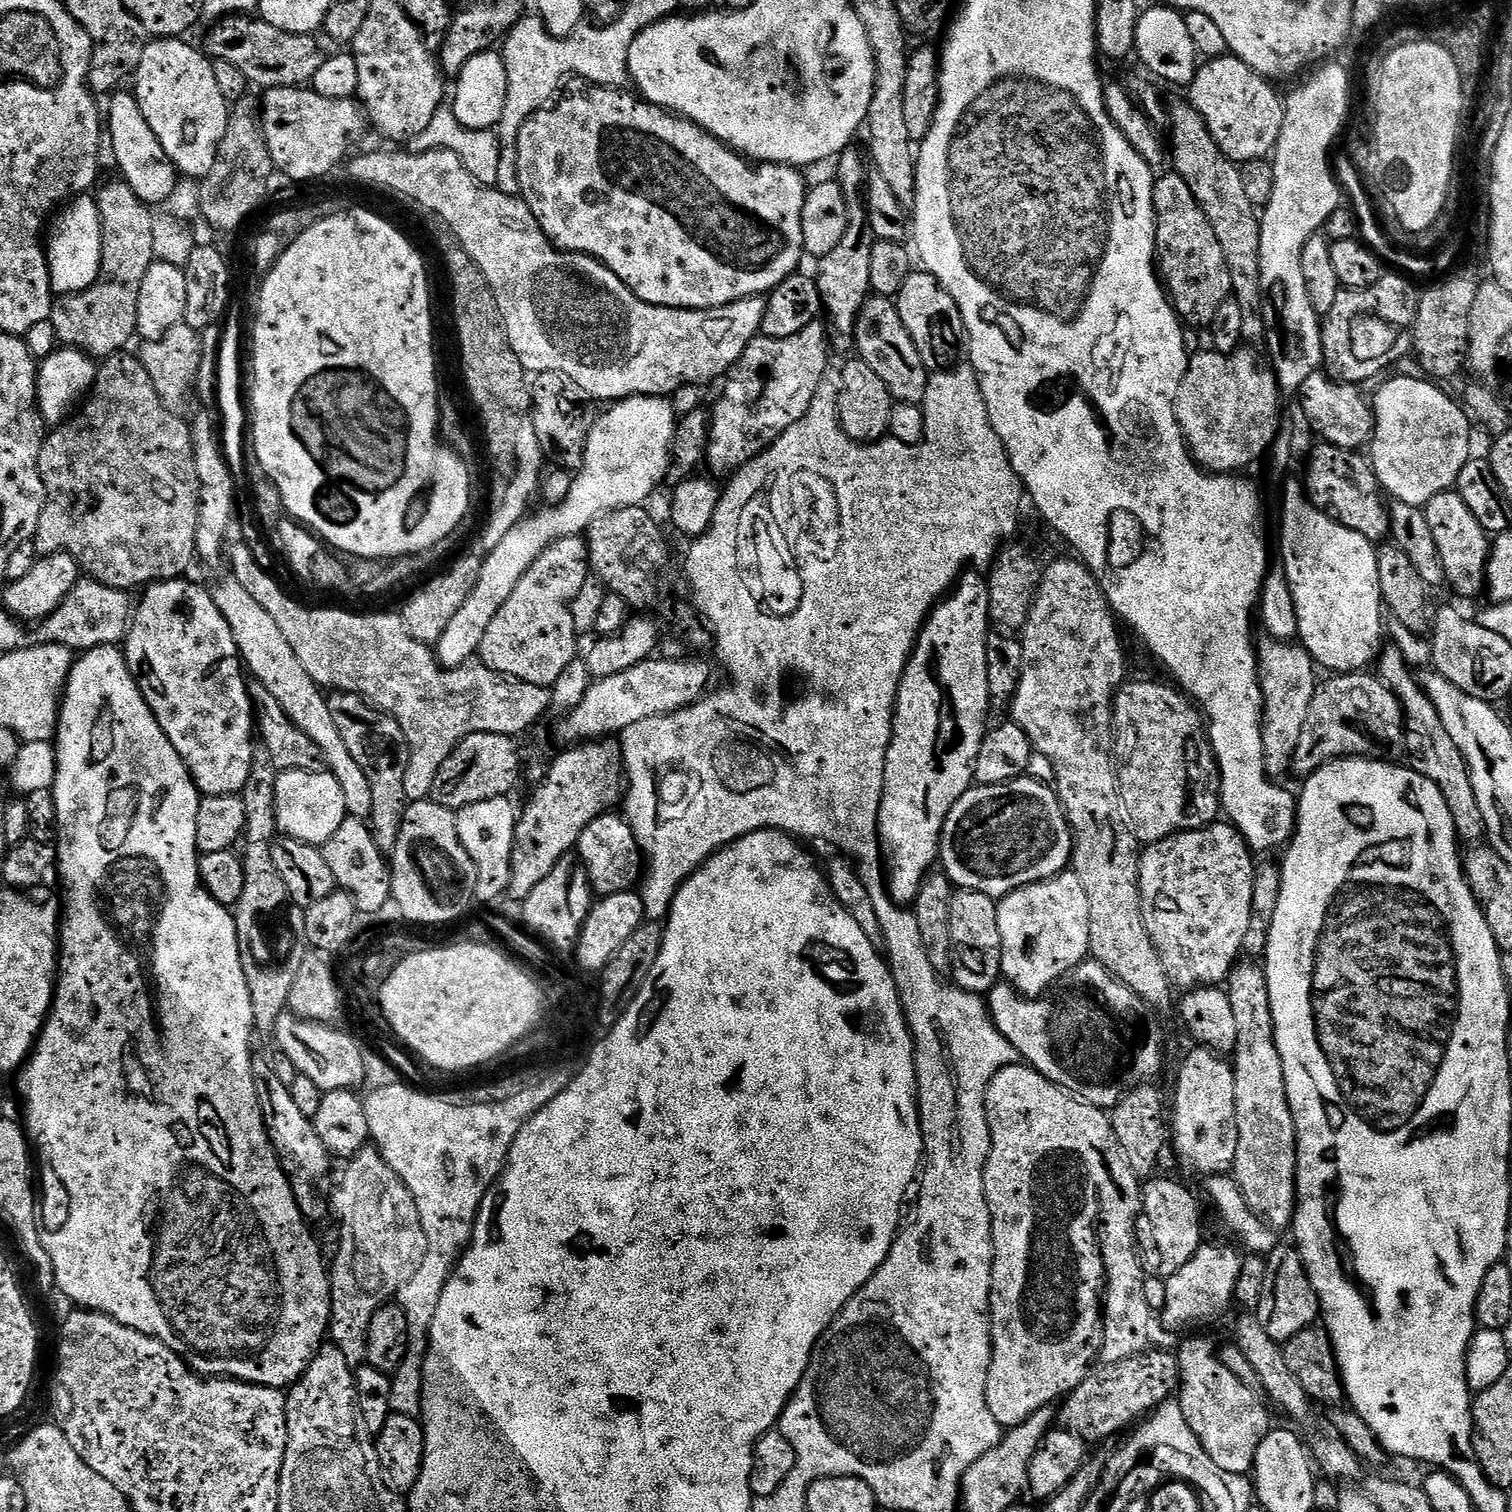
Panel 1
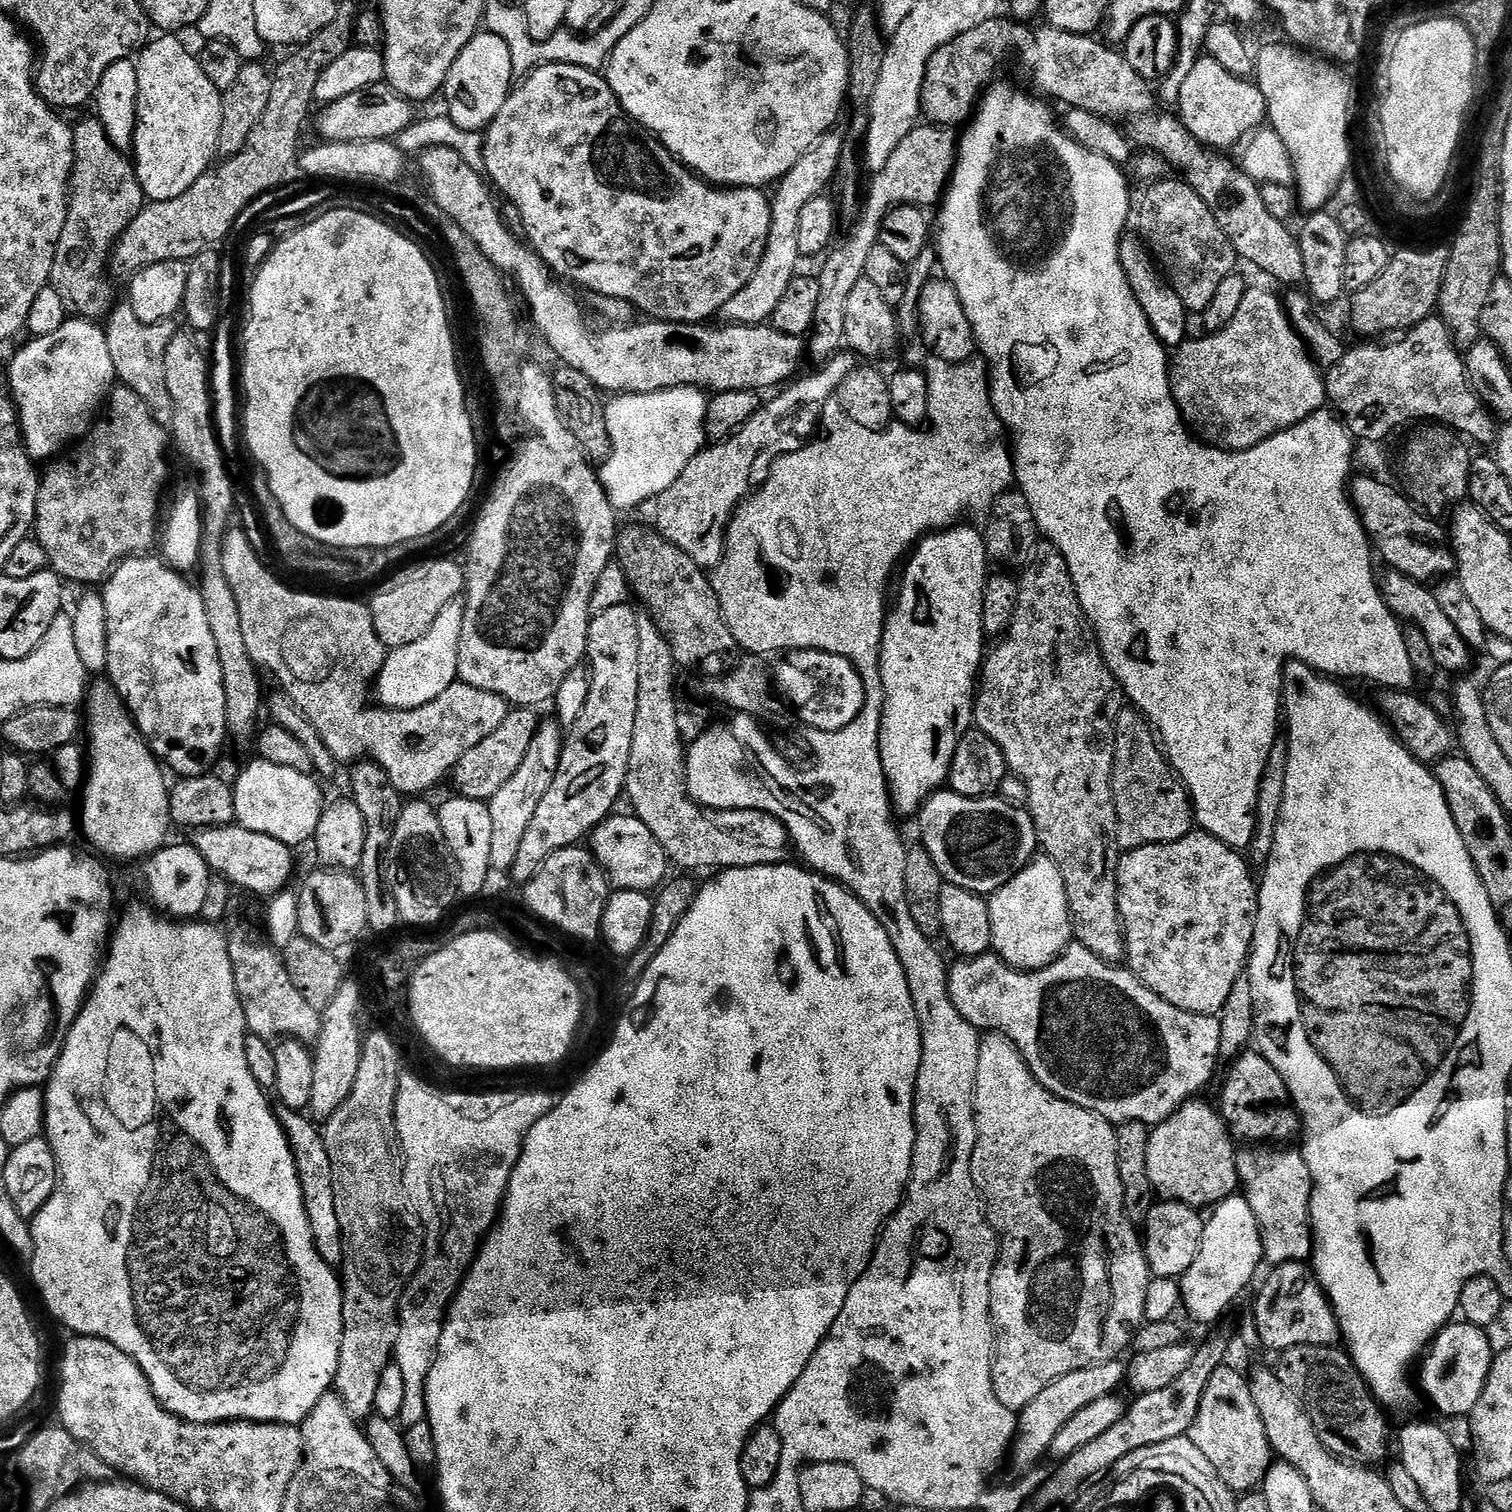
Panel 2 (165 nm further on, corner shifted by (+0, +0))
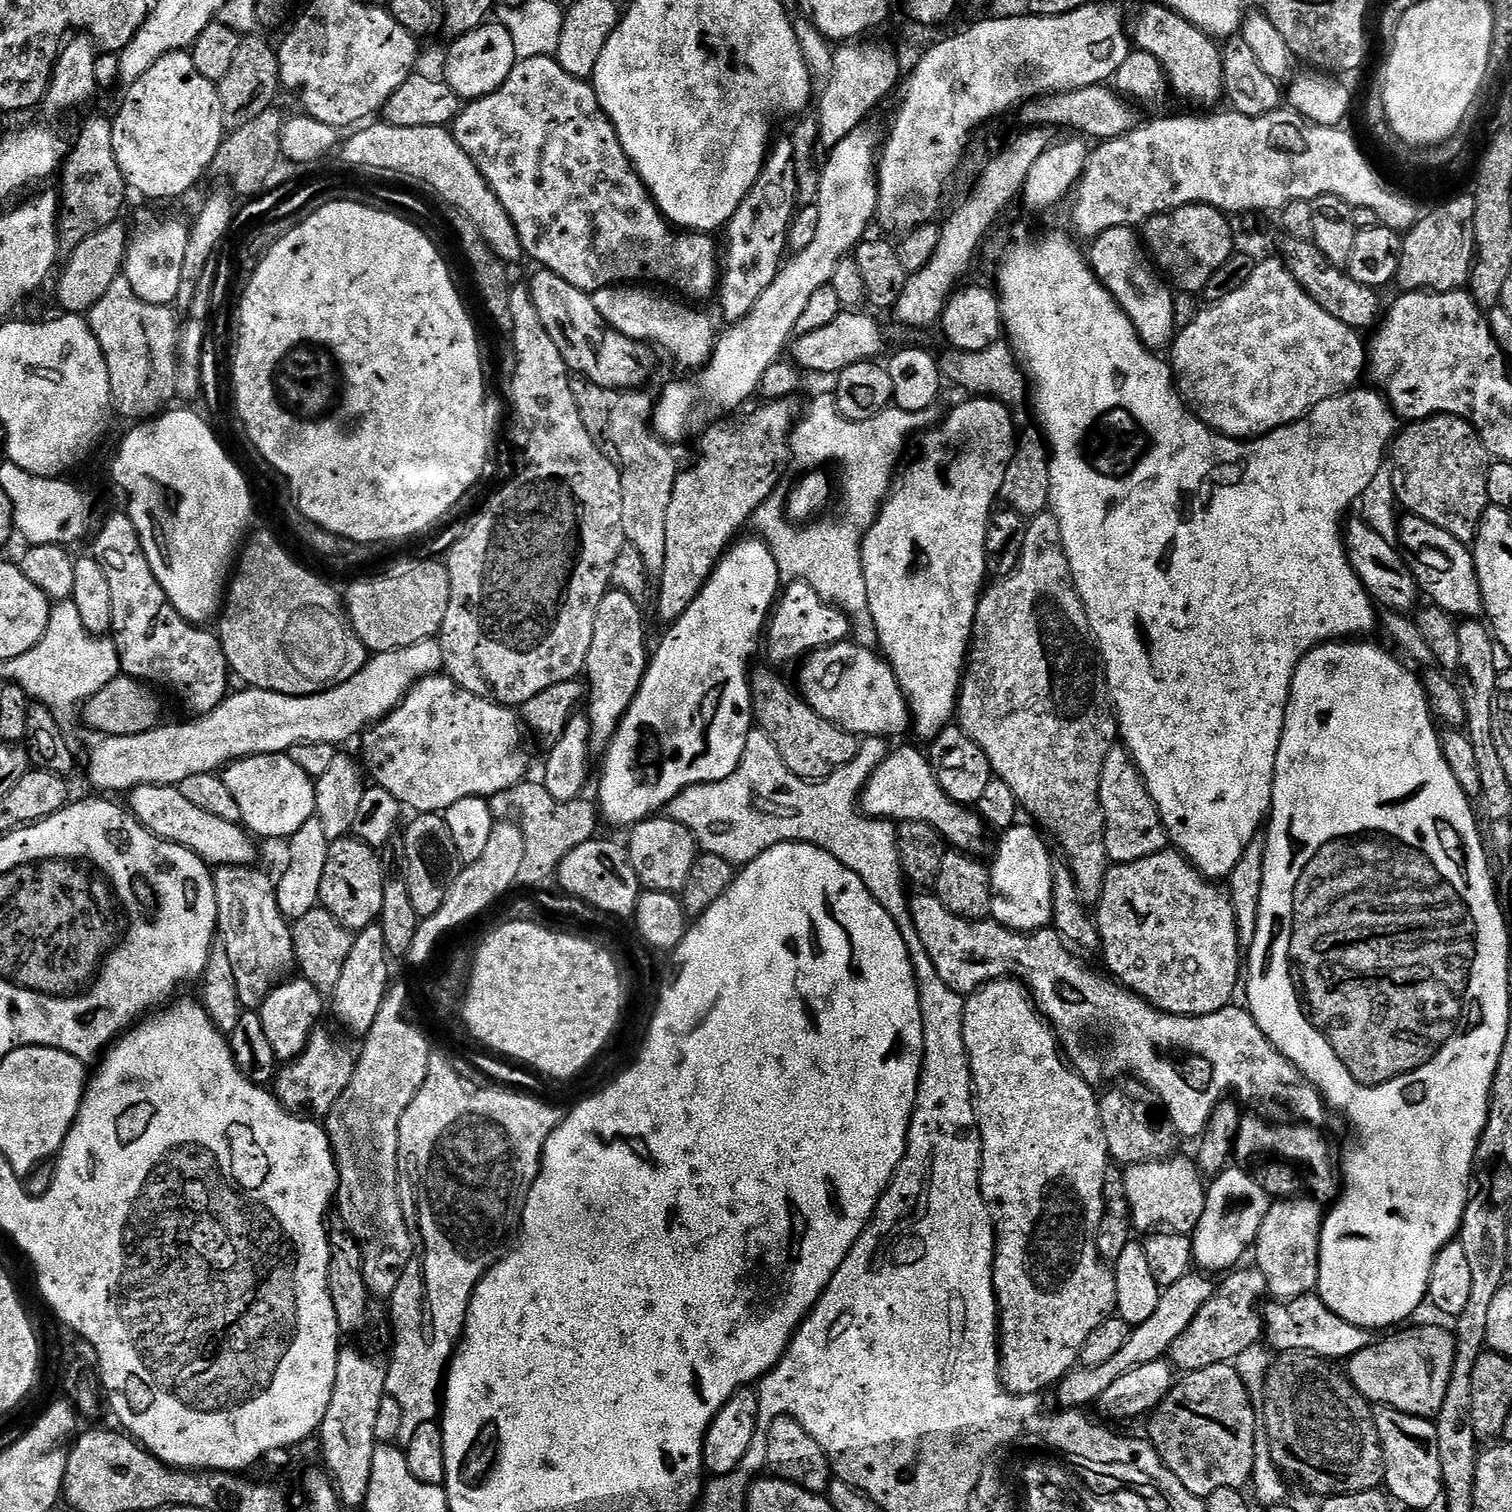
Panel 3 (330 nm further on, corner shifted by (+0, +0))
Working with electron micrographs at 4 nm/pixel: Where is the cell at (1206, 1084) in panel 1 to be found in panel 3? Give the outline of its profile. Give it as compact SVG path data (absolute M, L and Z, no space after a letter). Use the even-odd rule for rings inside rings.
M1176 1154L1169 1159L1150 1164L1133 1164L1124 1172L1124 1189L1128 1199L1128 1211L1130 1219L1137 1229L1156 1230L1163 1226L1173 1232L1183 1232L1185 1234L1195 1232L1204 1209L1206 1180L1196 1167L1195 1159L1188 1157L1187 1160L1186 1157L1180 1155Z

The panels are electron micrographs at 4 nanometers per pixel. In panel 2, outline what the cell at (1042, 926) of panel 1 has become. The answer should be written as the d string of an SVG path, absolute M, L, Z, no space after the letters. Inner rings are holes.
M1037 855L1006 886L987 897L991 951L1021 972L1050 966L1073 943L1072 915L1058 866L1048 855Z

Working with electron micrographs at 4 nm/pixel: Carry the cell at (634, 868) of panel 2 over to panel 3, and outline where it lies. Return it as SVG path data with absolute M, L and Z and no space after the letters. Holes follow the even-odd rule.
M657 814L644 820L641 824L632 825L627 836L628 857L634 866L634 874L638 874L641 885L649 892L683 893L686 886L686 878L690 878L690 870L694 866L698 855L698 843L691 829L682 826L676 820L668 819L667 815Z

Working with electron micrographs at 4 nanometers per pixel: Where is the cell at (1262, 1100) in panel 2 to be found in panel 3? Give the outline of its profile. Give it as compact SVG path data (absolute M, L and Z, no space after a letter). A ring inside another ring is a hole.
M1245 1115L1237 1128L1234 1160L1239 1167L1251 1172L1262 1190L1272 1198L1296 1198L1307 1194L1317 1201L1335 1201L1338 1195L1338 1164L1332 1161L1332 1152L1324 1141L1321 1129L1316 1126L1292 1126L1296 1128L1271 1128L1256 1116Z

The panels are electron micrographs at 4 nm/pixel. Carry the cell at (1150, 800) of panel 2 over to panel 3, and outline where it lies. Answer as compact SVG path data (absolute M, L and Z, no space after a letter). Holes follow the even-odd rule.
M1123 746L1114 747L1106 754L1100 779L1100 809L1104 812L1104 845L1112 864L1138 862L1169 847L1168 834L1160 821L1156 803L1150 798L1140 772Z

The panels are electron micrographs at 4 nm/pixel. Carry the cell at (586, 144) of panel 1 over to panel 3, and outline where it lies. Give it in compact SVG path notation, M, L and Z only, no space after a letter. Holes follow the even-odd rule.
M555 55L526 58L525 60L517 59L512 65L506 82L502 82L502 86L498 86L498 90L465 103L461 107L460 115L456 117L450 131L452 137L458 142L458 146L462 146L462 150L466 150L466 154L476 163L478 170L486 178L490 190L494 190L498 202L510 216L510 222L514 224L514 230L518 232L523 255L537 260L540 263L537 265L541 269L558 274L558 278L566 278L566 282L570 282L570 286L578 286L578 290L589 294L603 288L632 286L637 282L648 282L644 280L653 280L656 284L677 288L681 292L681 294L679 293L681 297L693 296L696 300L704 300L711 292L713 295L717 291L721 265L718 263L718 244L712 241L715 239L703 232L677 230L665 220L664 215L656 208L656 203L652 201L652 195L648 193L647 186L641 182L640 176L633 170L630 158L618 138L616 128L612 125L610 117L601 110L591 83L566 74L566 70L562 70L562 66L556 61Z

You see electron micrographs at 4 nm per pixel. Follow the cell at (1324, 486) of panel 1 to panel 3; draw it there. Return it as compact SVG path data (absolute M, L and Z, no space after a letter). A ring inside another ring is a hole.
M1404 514L1398 520L1398 544L1406 566L1416 580L1417 589L1429 596L1431 603L1453 618L1476 618L1483 613L1482 590L1476 577L1476 563L1472 557L1472 548L1467 543L1452 537L1446 530L1432 525L1428 521L1414 515Z

